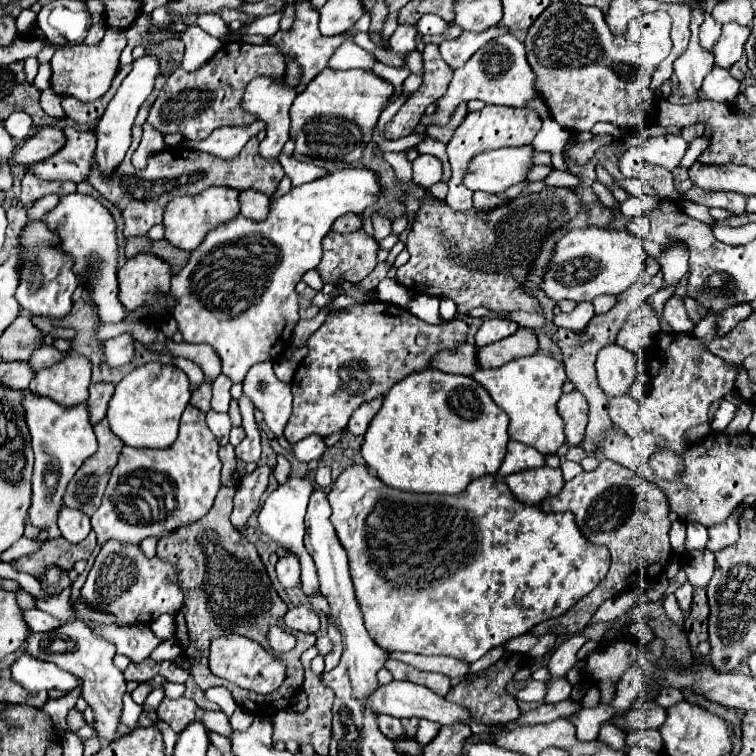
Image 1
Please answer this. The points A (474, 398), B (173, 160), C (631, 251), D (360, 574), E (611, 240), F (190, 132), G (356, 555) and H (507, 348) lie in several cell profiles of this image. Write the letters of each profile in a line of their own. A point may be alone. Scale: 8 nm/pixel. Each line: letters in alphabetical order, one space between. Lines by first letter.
A
B
C E
D G
F
H

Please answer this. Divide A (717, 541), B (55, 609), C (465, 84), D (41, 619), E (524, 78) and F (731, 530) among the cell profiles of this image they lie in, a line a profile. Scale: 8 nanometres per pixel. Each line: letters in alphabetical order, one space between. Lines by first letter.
A F
B
C E
D

